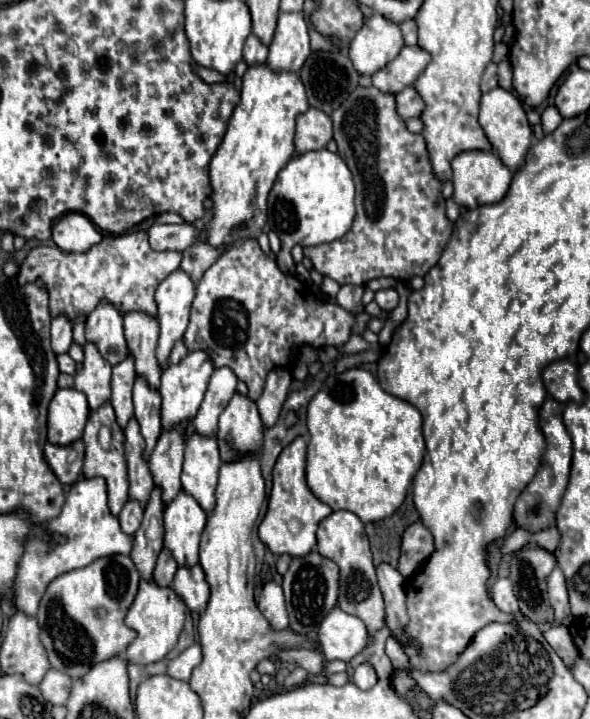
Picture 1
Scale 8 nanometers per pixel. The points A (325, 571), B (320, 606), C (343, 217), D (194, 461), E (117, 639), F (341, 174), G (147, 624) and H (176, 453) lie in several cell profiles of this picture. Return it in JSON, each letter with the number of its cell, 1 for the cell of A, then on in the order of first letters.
{"A":1,"B":1,"C":2,"D":3,"E":4,"F":2,"G":5,"H":6}

